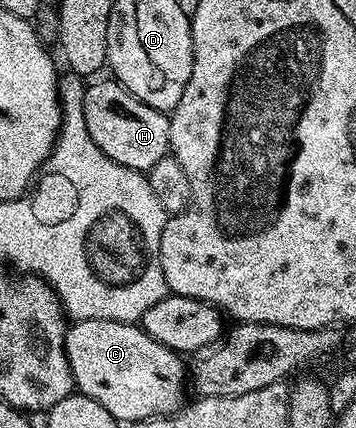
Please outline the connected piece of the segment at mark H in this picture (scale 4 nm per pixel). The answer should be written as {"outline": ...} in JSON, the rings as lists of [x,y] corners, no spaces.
{"outline":[[[115,79],[108,80],[86,84],[83,119],[87,119],[87,131],[107,159],[115,159],[115,163],[123,167],[148,171],[159,159],[170,156],[169,117],[162,110],[147,107],[147,103],[135,99],[135,95]]]}

